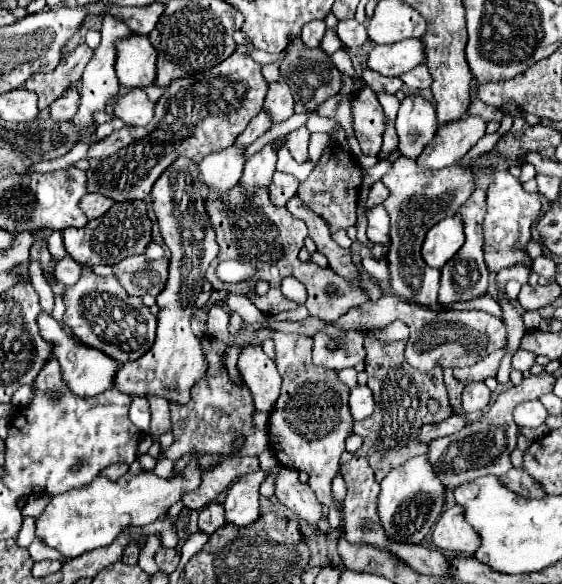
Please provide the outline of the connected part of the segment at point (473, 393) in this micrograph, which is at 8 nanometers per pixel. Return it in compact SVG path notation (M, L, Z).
M472 383L466 385L462 391L462 409L464 413L482 411L490 403L490 389L484 383Z

